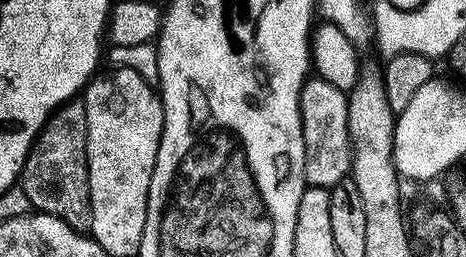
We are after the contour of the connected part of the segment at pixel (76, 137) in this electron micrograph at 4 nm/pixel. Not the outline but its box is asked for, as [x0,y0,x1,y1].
[21,98,90,232]

